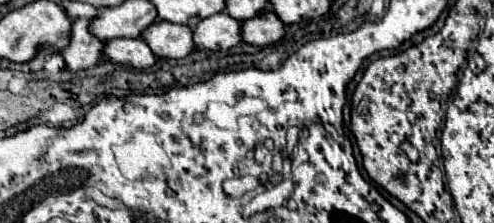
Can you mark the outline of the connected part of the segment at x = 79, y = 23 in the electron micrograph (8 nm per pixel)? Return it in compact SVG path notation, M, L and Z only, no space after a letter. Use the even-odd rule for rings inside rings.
M78 18L72 24L70 46L62 50L62 56L70 70L94 68L102 58L104 46L104 40L94 40L94 36L90 36L90 18Z

